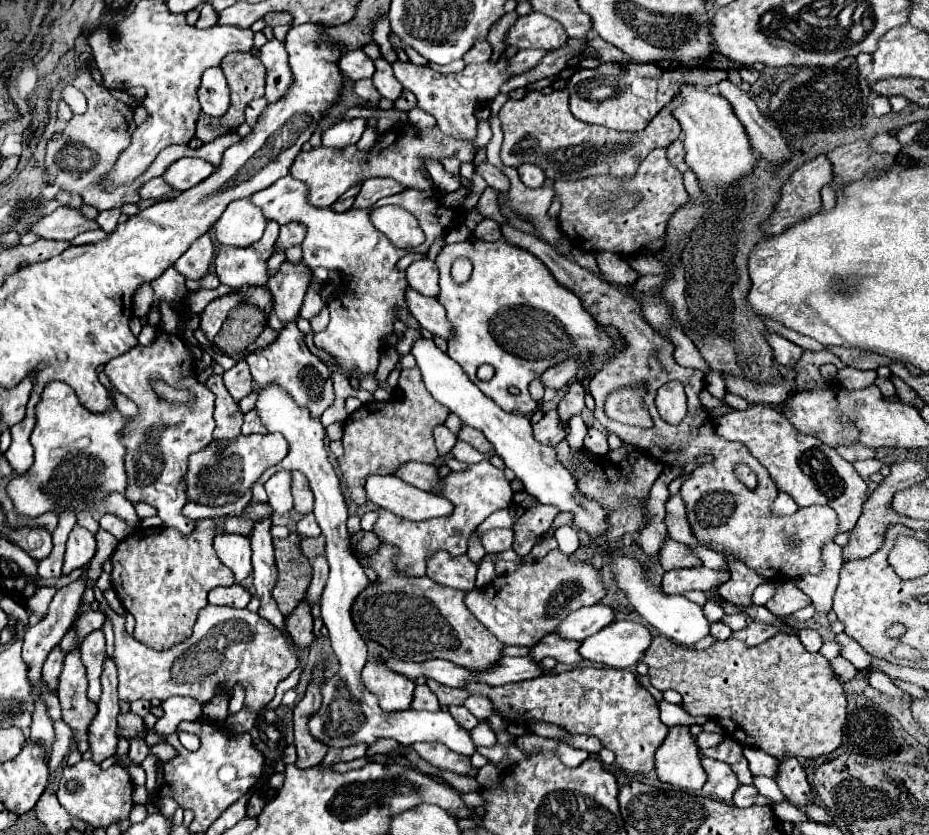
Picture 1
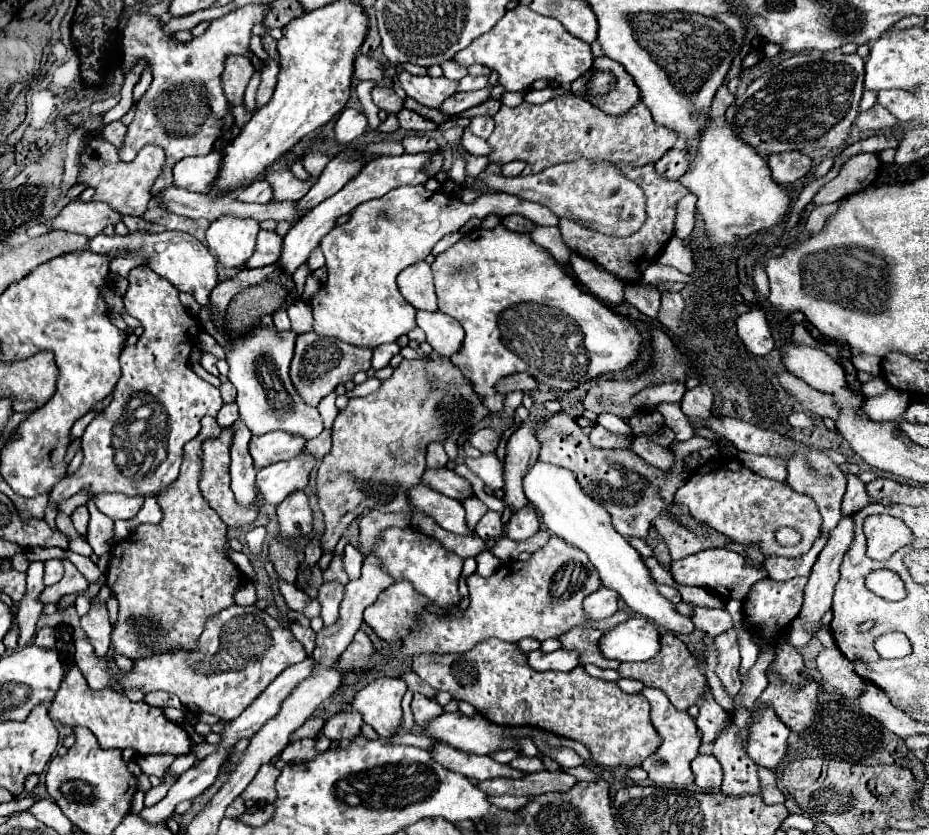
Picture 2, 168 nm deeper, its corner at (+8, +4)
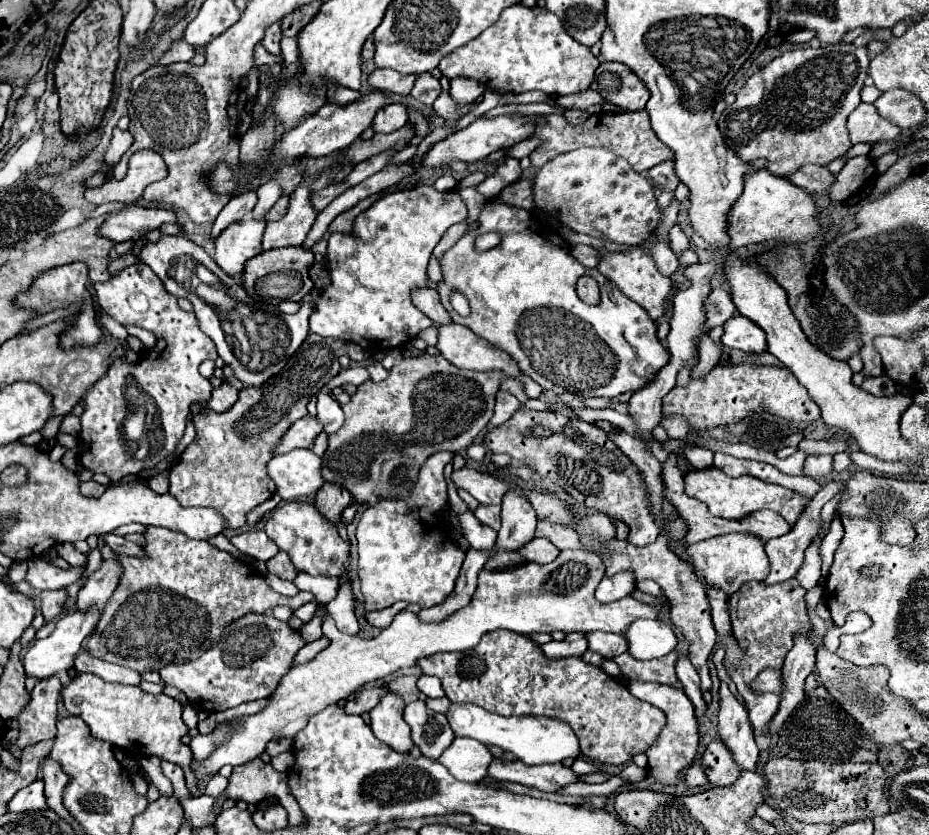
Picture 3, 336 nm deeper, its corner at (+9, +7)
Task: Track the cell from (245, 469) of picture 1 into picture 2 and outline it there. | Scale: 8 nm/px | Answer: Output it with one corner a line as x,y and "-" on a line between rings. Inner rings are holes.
268,432
262,436
252,436
248,450
254,460
254,468
264,468
282,460
294,458
304,446
304,438
294,438
284,432

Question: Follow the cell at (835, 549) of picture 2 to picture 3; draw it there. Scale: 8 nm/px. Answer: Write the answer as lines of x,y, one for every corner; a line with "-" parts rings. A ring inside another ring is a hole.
795,637
795,647
789,651
785,657
785,667
783,667
783,693
781,693
781,703
777,713
767,725
767,735
775,735
789,713
797,707
797,703
803,699
805,691
805,679
807,675
815,669
815,649
805,637

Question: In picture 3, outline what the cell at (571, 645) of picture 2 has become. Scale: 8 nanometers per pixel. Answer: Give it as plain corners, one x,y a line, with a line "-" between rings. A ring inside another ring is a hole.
591,631
591,633
587,633
587,641
589,641
589,649
591,651
595,651
601,657
607,657
607,659
613,659
615,655
621,655
621,653
627,651
625,635

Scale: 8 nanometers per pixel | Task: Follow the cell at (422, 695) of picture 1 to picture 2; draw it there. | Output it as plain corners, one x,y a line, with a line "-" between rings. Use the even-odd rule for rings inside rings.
414,694
412,712
414,712
414,722
424,724
426,720
434,718
436,714
442,714
442,706
436,700
430,700
430,698
422,696
422,694

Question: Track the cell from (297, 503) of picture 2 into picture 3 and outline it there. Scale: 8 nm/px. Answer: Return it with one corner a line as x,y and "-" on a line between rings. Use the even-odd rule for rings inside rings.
291,501
279,507
271,519
265,523
265,533
275,541
279,549
283,549
297,571
305,571
309,575
327,575
327,577
341,577
347,571
351,553
351,543
341,539
337,533
337,525
327,521
313,503
307,501

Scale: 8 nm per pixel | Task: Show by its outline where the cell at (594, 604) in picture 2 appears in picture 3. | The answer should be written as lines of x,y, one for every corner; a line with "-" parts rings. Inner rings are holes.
619,571
613,577
603,577
603,581
595,591
595,597
601,603
617,601
621,597
631,595
633,589
635,589
635,575
631,571

